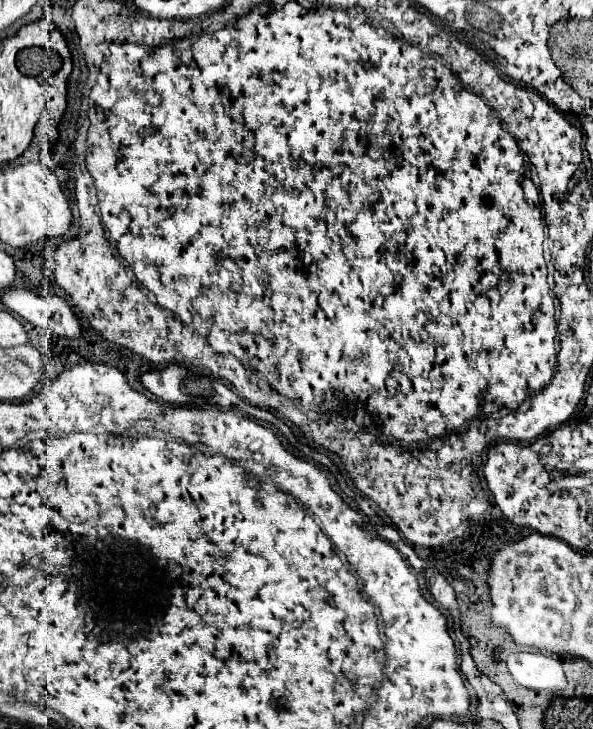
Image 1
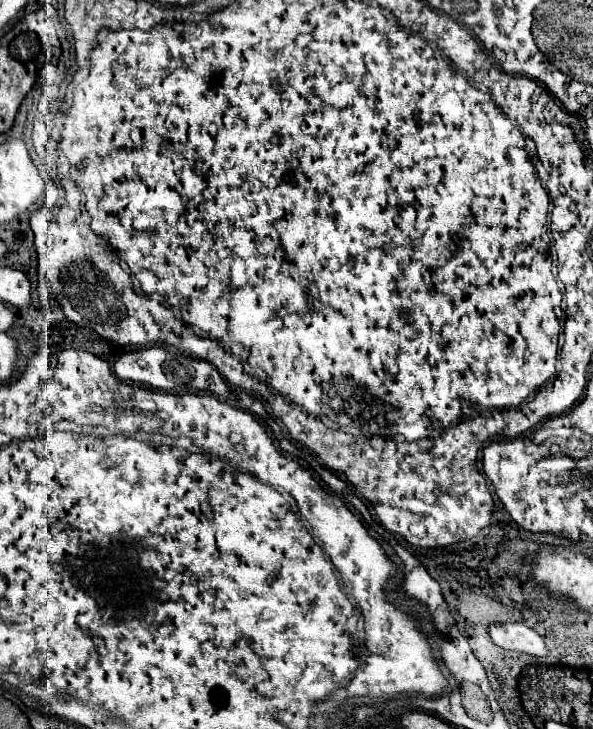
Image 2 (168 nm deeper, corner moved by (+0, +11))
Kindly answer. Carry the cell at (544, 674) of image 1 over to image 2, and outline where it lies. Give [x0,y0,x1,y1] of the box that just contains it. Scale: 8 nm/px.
[490,623,548,659]

